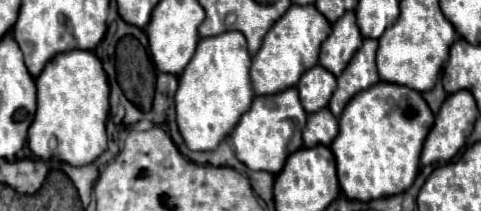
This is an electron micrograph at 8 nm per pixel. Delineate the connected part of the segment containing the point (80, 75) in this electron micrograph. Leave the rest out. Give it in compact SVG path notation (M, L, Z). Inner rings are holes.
M69 50L53 56L37 76L37 114L29 128L29 148L37 158L59 158L71 166L95 160L107 148L105 122L109 114L109 84L99 58L91 50Z

